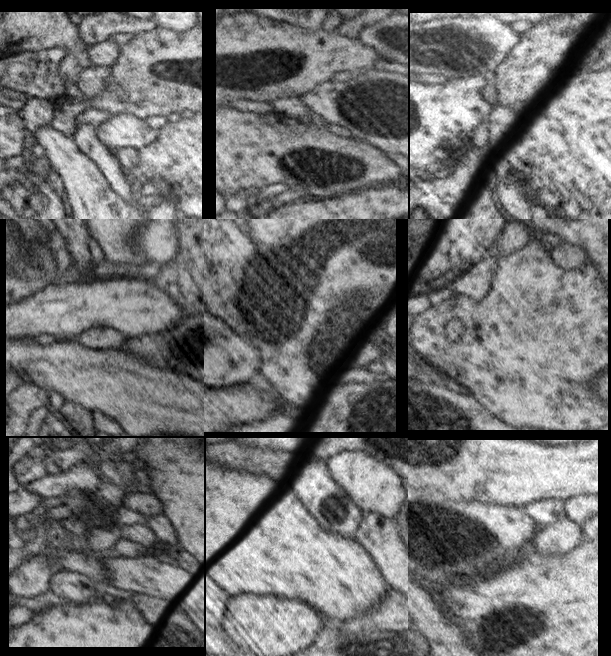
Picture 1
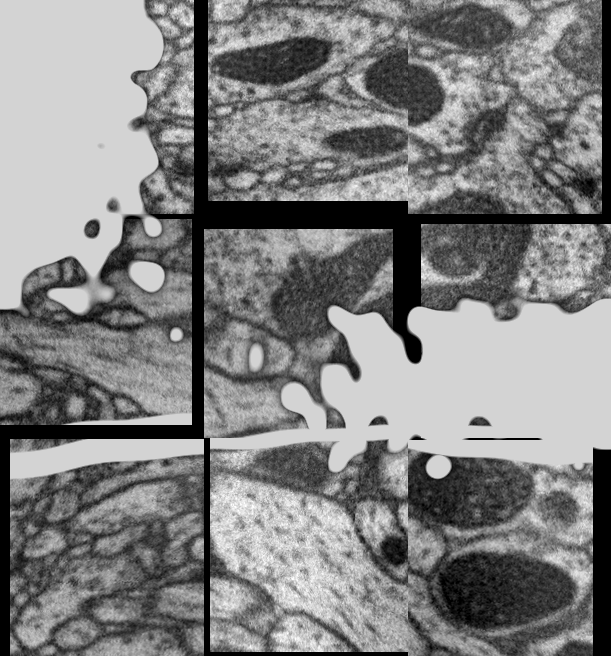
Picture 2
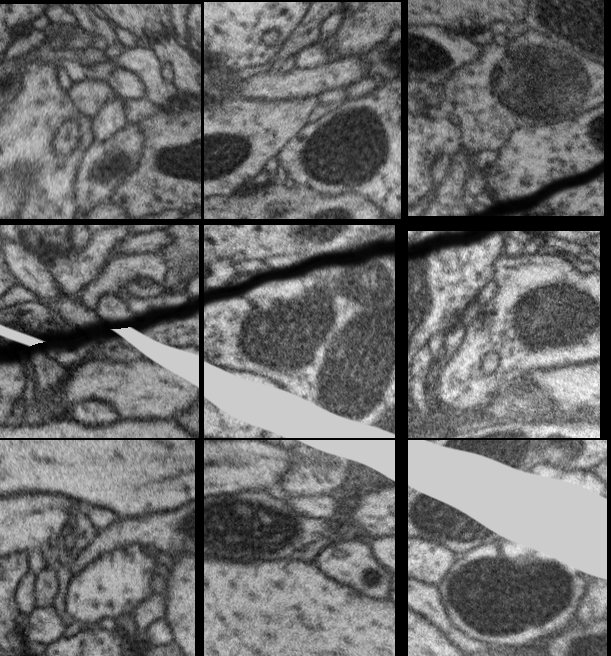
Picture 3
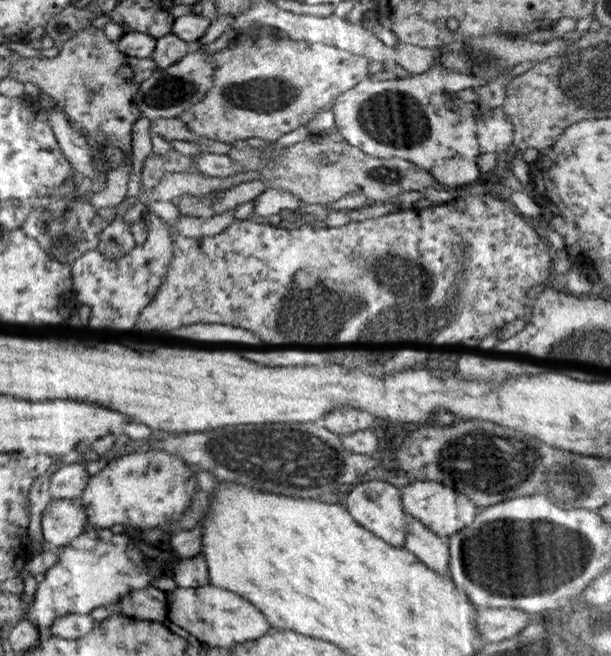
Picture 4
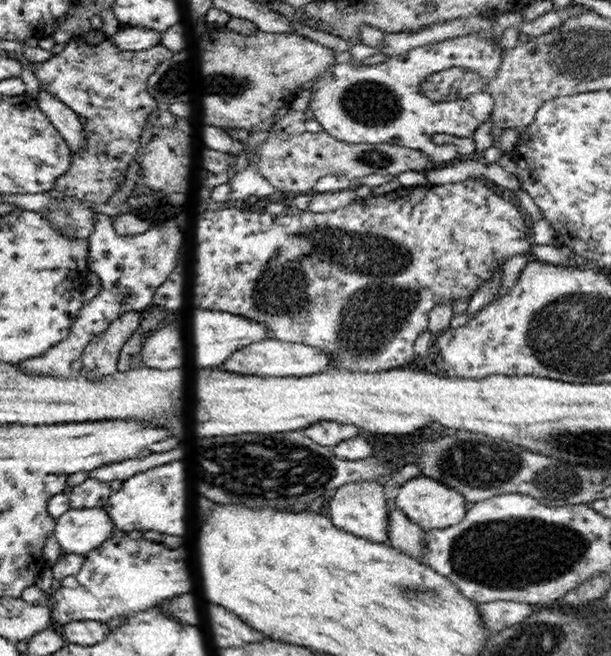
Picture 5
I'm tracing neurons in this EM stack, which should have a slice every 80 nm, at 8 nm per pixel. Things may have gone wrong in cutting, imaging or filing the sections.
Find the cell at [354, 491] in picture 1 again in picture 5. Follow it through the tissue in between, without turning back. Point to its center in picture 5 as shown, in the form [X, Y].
[426, 502]

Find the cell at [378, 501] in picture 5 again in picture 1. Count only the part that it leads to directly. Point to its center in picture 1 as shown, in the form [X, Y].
[333, 509]

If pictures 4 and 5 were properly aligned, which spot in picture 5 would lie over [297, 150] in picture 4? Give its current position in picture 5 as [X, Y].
[265, 137]

